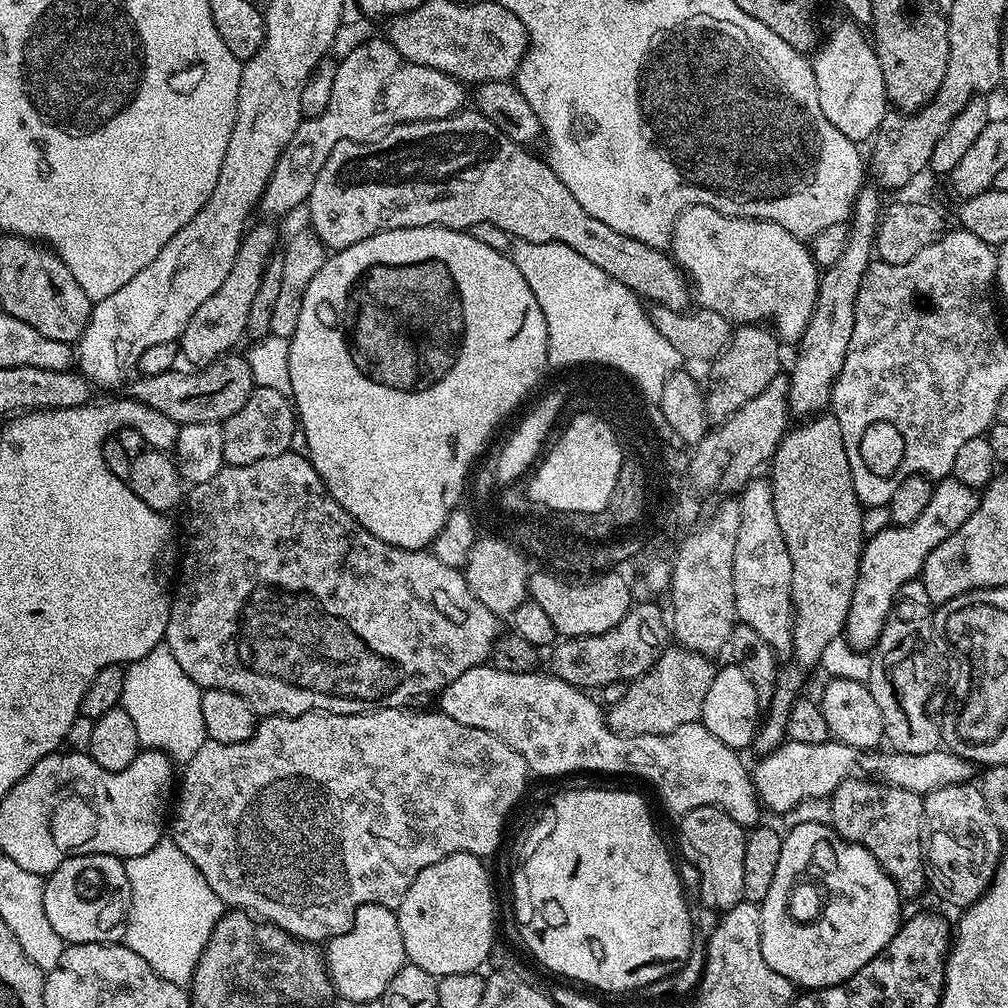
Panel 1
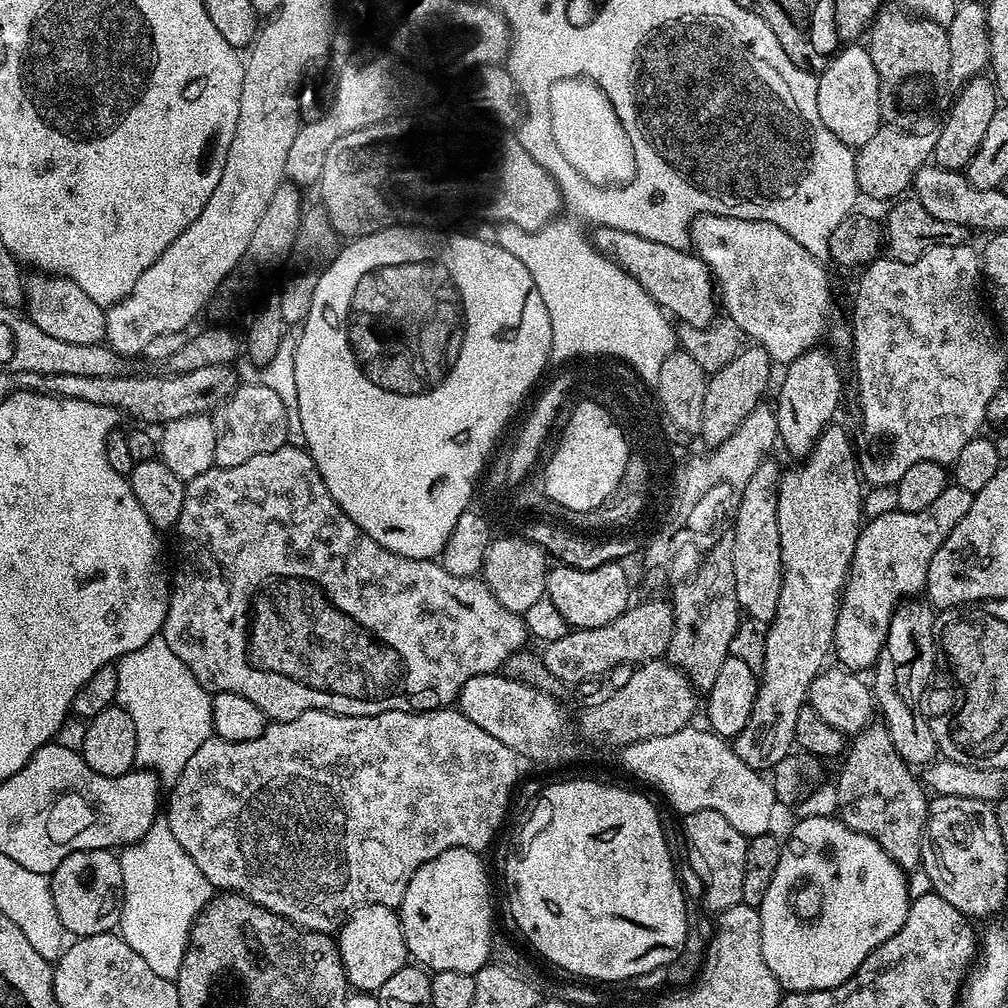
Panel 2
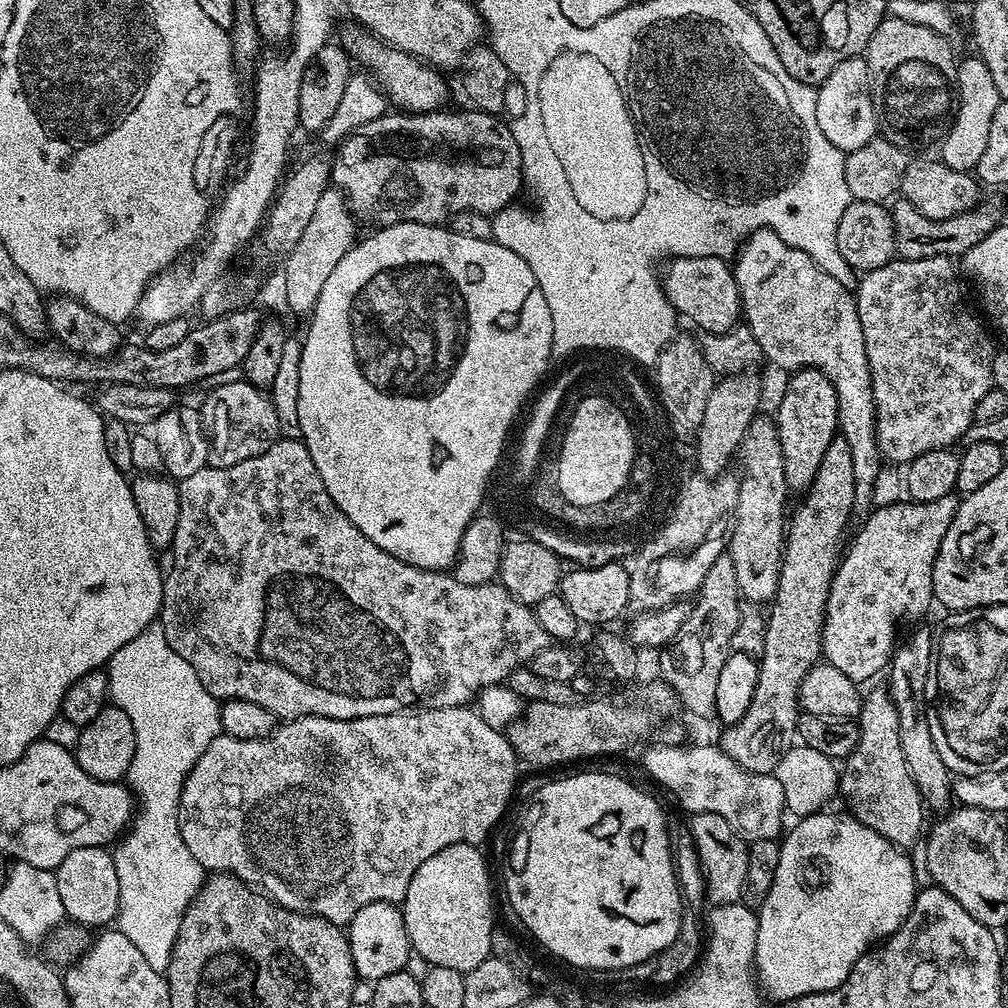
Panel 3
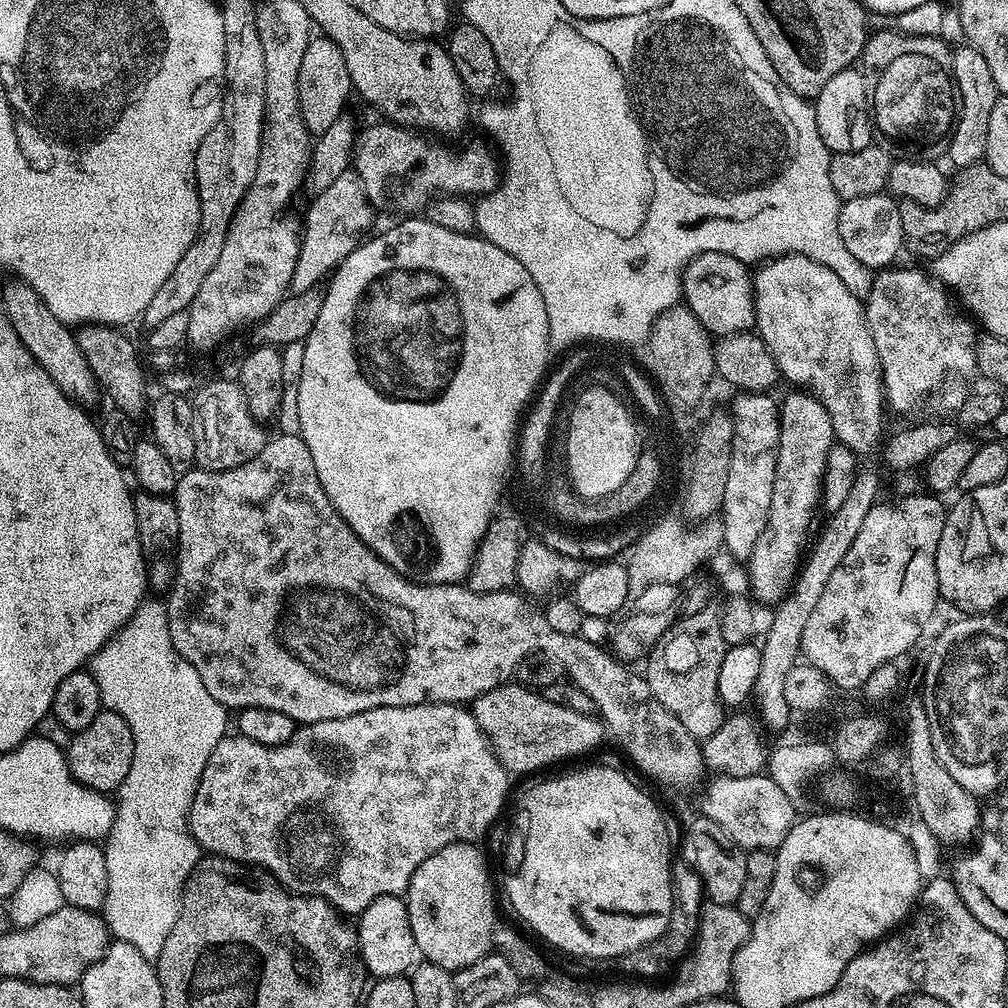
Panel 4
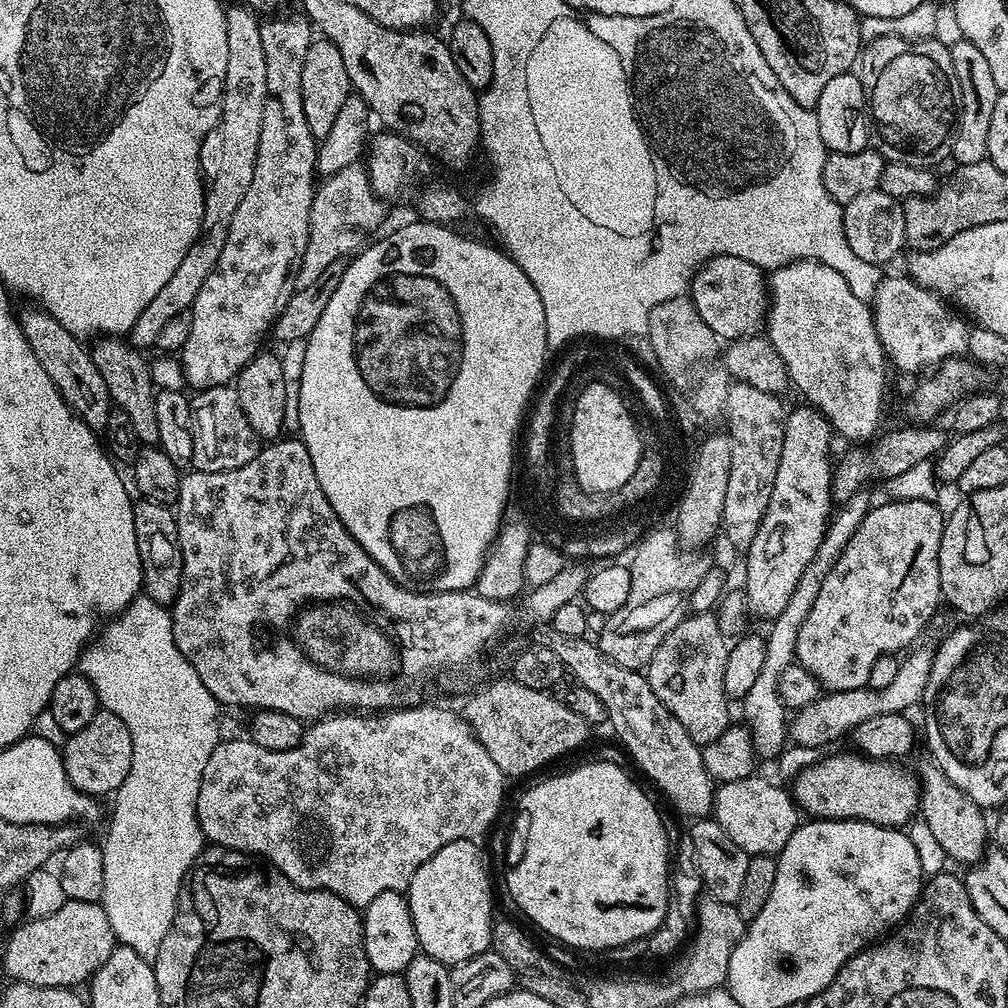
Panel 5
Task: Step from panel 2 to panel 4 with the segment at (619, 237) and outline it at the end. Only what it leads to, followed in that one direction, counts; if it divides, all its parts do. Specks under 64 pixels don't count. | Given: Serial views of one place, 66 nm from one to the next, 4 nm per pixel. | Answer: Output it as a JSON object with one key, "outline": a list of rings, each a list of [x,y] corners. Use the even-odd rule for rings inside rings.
{"outline":[[[707,252],[698,254],[684,268],[682,277],[683,303],[702,322],[713,337],[733,336],[735,332],[747,332],[756,322],[756,297],[752,294],[753,273],[730,254]]]}

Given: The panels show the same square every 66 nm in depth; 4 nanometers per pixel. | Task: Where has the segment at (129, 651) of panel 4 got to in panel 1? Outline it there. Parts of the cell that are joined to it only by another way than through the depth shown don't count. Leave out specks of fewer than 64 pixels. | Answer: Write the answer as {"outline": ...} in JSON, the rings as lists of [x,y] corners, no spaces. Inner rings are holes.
{"outline":[[[163,642],[154,650],[150,650],[150,654],[127,665],[124,668],[124,685],[120,703],[126,710],[126,714],[130,714],[134,722],[134,730],[138,730],[141,749],[163,752],[169,760],[180,766],[187,764],[190,758],[194,758],[194,754],[198,754],[206,739],[206,726],[202,722],[201,691],[202,689],[190,678],[190,674],[186,674],[186,670],[178,666],[178,658],[174,658],[174,654]],[[162,838],[146,854],[127,857],[124,869],[126,878],[130,878],[132,907],[124,925],[123,943],[134,954],[142,954],[166,982],[191,985],[198,958],[226,905],[210,890],[206,878],[198,874],[198,866],[178,850],[171,838]]]}

